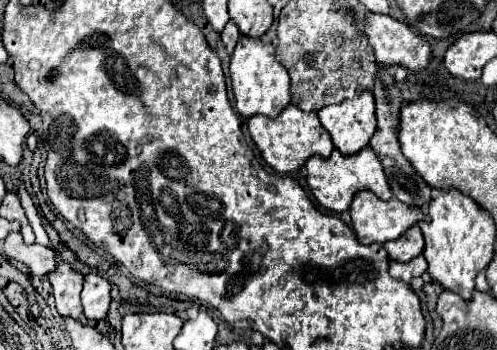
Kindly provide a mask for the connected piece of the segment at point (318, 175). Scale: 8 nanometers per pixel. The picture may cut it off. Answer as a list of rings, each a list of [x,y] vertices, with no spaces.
[[[364,147],[362,151],[358,151],[354,155],[342,155],[338,149],[334,149],[328,159],[322,159],[322,157],[314,155],[314,157],[308,159],[306,169],[308,169],[306,181],[308,181],[308,187],[310,187],[312,195],[316,197],[316,201],[324,209],[334,211],[334,213],[346,211],[352,203],[352,197],[362,189],[374,191],[384,201],[388,201],[392,197],[392,189],[390,189],[388,179],[384,175],[382,163],[378,161],[376,153],[370,147]]]

